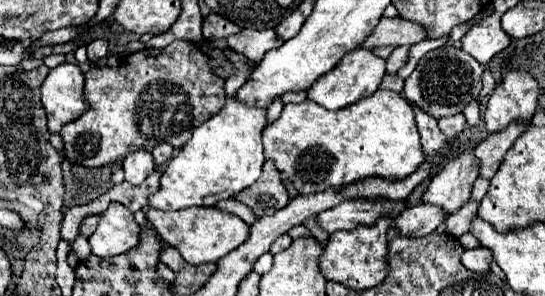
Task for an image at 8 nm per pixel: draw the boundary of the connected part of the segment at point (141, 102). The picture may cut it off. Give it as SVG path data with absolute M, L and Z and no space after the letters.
M176 40L166 48L144 48L128 54L118 68L92 68L86 74L84 94L90 108L78 120L62 128L62 140L66 158L72 164L82 164L88 168L100 168L122 160L132 150L152 150L160 142L170 142L174 148L182 148L190 140L194 128L220 112L226 100L224 80L212 72L208 56L192 42L184 40Z

